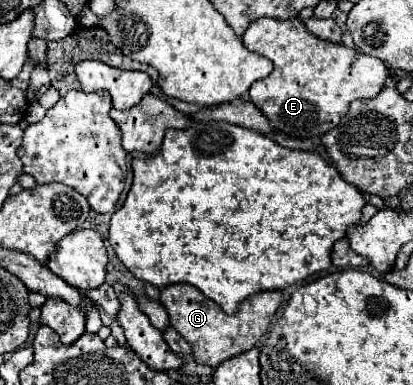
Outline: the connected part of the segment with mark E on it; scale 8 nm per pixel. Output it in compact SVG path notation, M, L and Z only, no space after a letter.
M259 18L249 24L243 44L247 50L273 62L273 72L251 86L251 102L269 116L279 132L291 138L323 136L341 122L353 100L377 96L387 78L387 66L379 58L361 54L343 44L319 40L297 18L287 22Z

